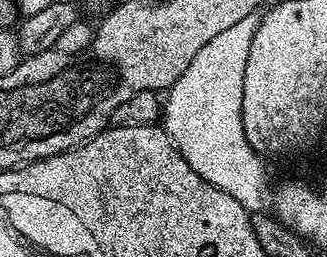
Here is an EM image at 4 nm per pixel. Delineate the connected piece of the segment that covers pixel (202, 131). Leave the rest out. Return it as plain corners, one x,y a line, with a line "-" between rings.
259,17
240,18
236,26
216,34
196,58
192,58
192,66
180,74
178,81
172,85
164,96
164,111
160,117
170,140
180,150
184,162
204,178
216,190
224,190
224,194
232,194
240,206
253,214
263,211
268,204
268,188
266,192
266,172
262,169
263,157
254,151
244,134
242,121
242,95
244,94
244,66
248,66
248,50
252,50
252,38
256,34

